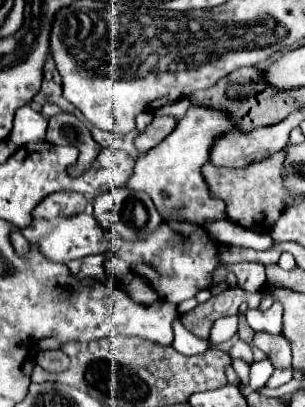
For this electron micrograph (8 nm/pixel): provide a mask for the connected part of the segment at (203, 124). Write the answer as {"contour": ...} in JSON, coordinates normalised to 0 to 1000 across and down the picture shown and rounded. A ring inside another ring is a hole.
{"contour":[[[626,260],[561,334],[443,393],[443,418],[403,462],[482,472],[528,531],[580,531],[646,555],[666,555],[679,541],[731,541],[738,501],[679,467],[659,408],[685,393],[698,344],[764,314],[764,295],[738,275]]]}

